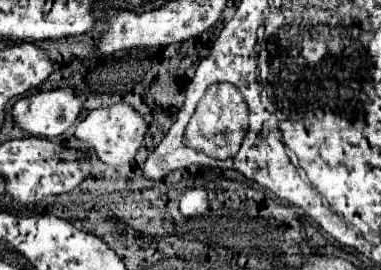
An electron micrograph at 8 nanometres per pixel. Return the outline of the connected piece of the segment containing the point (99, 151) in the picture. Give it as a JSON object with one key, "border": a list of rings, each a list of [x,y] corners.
{"border":[[[119,102],[119,104],[113,104],[113,106],[105,106],[105,108],[97,108],[93,110],[85,120],[81,120],[75,128],[75,136],[83,142],[87,142],[95,154],[99,156],[101,162],[105,164],[111,164],[111,166],[121,166],[121,164],[127,164],[135,158],[137,150],[141,148],[143,144],[143,138],[145,138],[145,132],[147,132],[147,124],[145,120],[141,118],[141,114],[129,106],[127,102]]]}

